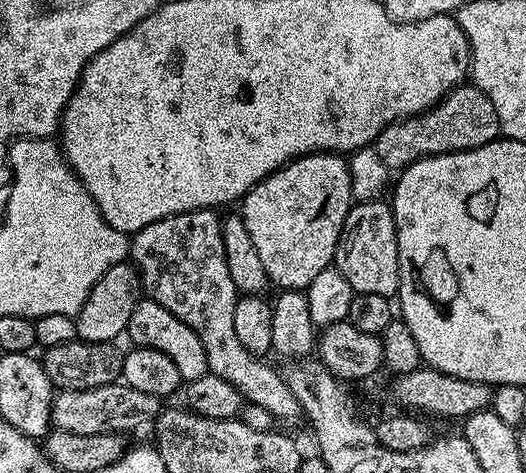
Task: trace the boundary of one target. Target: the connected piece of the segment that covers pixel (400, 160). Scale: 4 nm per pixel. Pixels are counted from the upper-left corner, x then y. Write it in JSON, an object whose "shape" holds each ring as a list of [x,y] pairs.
{"shape":[[[465,82],[459,88],[452,89],[433,108],[419,112],[416,116],[408,116],[404,120],[395,120],[393,124],[386,126],[382,134],[378,134],[374,147],[378,158],[386,162],[389,170],[403,170],[427,156],[477,148],[489,144],[500,135],[500,123],[494,110],[494,102],[486,98],[481,88]]]}

